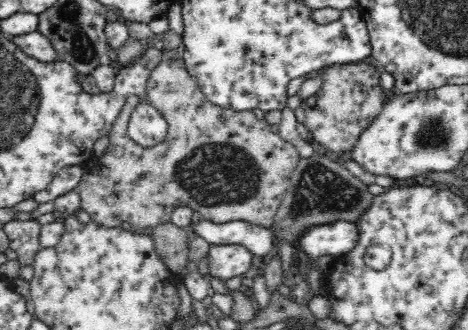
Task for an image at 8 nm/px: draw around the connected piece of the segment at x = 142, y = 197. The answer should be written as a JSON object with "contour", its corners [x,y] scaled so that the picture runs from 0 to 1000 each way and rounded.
{"contour":[[[389,173],[344,188],[327,212],[306,288],[312,309],[329,321],[359,376],[353,424],[323,448],[310,448],[274,412],[280,345],[288,333],[291,306],[299,306],[299,294],[280,285],[231,406],[233,442],[226,464],[186,506],[173,552],[158,570],[171,594],[171,630],[197,664],[231,688],[250,688],[271,670],[308,694],[365,670],[370,627],[400,615],[447,670],[524,670],[573,691],[618,564],[620,533],[641,485],[635,452],[600,421],[594,403],[583,403],[575,376],[549,361],[541,339],[466,327],[442,306],[393,209]]]}

